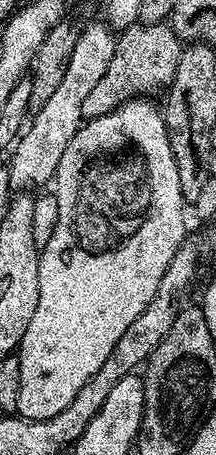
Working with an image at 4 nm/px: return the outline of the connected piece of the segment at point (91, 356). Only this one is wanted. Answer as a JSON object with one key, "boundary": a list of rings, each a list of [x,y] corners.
{"boundary":[[[143,97],[133,99],[130,103],[118,107],[112,115],[86,120],[83,126],[79,128],[79,132],[73,137],[73,141],[69,141],[69,149],[65,149],[65,153],[61,157],[61,165],[57,165],[57,173],[53,180],[53,193],[57,197],[57,229],[53,229],[53,237],[49,237],[49,245],[45,245],[40,250],[39,300],[37,301],[37,309],[33,313],[33,321],[29,321],[29,329],[25,329],[25,337],[21,337],[17,348],[19,364],[21,365],[21,397],[17,401],[17,412],[24,419],[48,419],[49,417],[57,417],[57,413],[61,413],[61,409],[65,409],[65,405],[69,405],[73,401],[73,397],[77,397],[82,393],[83,388],[86,387],[89,381],[89,377],[93,377],[93,373],[97,373],[97,369],[101,369],[101,365],[105,365],[105,357],[109,357],[109,353],[113,353],[113,345],[117,345],[117,341],[125,334],[125,329],[129,329],[129,325],[133,325],[133,321],[137,321],[137,317],[141,317],[141,313],[147,308],[149,301],[153,301],[153,297],[161,285],[161,277],[165,277],[165,269],[169,269],[169,261],[173,261],[177,249],[183,244],[184,239],[188,238],[187,219],[183,216],[185,200],[181,193],[181,181],[177,178],[177,161],[173,161],[173,149],[169,145],[169,133],[163,120],[163,112],[158,106],[154,107],[153,104],[147,102],[151,101]]]}

